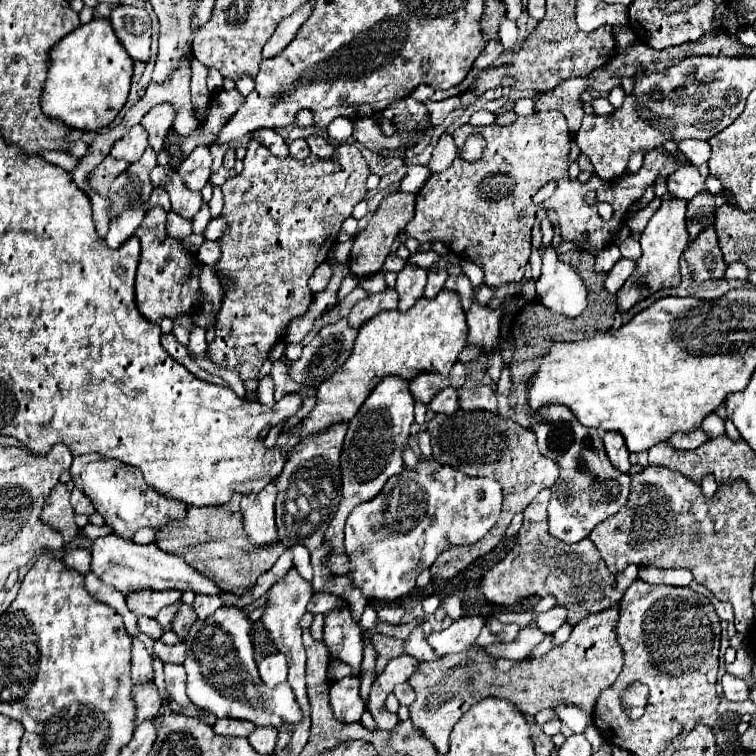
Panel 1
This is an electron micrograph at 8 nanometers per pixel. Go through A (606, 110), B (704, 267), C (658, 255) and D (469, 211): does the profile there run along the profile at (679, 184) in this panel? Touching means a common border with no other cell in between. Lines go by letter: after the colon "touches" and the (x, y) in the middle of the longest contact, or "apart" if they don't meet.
A: apart
B: apart
C: touches (680, 198)
D: touches (677, 169)

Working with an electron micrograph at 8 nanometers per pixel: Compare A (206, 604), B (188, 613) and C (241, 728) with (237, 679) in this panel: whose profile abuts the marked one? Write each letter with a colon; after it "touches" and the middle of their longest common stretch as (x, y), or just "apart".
A: touches (212, 615)
B: touches (190, 629)
C: touches (239, 719)

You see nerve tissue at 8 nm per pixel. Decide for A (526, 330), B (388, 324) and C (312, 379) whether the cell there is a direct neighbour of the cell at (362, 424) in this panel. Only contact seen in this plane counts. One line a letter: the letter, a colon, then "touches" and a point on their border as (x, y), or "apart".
A: apart
B: touches (373, 389)
C: apart

